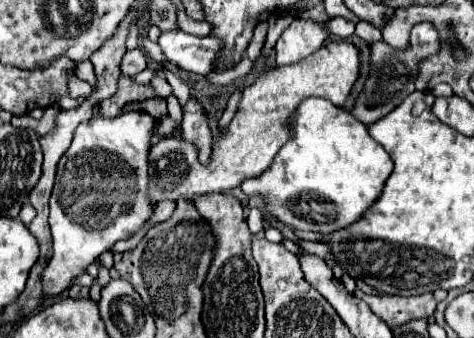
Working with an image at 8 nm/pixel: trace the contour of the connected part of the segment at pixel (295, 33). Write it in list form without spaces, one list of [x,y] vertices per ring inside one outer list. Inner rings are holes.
[[[293,19],[293,23],[283,31],[277,41],[277,65],[289,65],[309,57],[319,47],[323,47],[329,37],[331,33],[327,31],[327,23],[315,23],[311,19]]]

